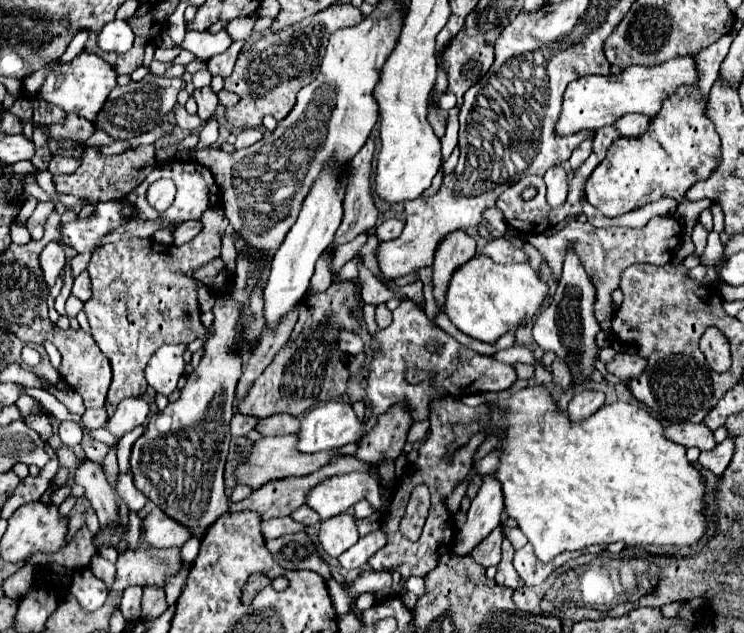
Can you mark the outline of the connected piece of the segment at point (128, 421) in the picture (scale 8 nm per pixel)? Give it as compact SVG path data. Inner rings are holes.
M128 398L128 400L122 400L118 404L114 416L108 418L108 422L104 426L106 426L106 430L110 434L114 434L116 438L122 438L134 426L144 424L148 412L150 412L150 406L148 406L146 400L142 400L142 398Z

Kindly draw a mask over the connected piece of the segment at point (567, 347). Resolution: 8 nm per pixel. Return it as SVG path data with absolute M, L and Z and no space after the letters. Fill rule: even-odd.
M570 246L566 252L566 258L564 258L564 268L562 268L560 280L558 280L558 288L556 288L548 308L536 318L532 336L544 350L550 350L558 358L564 358L564 362L570 368L570 374L572 374L572 384L582 384L582 388L592 382L590 376L596 370L594 364L598 362L598 352L600 352L600 348L596 344L596 334L602 328L594 316L594 302L596 302L596 288L590 280L590 276L586 274L584 266L580 264L578 254Z

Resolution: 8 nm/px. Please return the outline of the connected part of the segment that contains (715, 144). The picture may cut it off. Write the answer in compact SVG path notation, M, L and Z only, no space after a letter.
M680 88L654 116L648 136L640 140L622 136L608 148L608 156L586 180L588 202L608 218L638 210L664 196L682 202L694 182L708 178L716 166L716 156L720 156L720 140L714 124L704 116L704 108L706 98L700 96L698 88Z

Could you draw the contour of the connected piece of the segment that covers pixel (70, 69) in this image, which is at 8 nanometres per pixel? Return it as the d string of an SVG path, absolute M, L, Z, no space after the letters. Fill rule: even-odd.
M86 50L80 52L72 62L60 62L60 58L56 58L46 66L48 66L48 74L44 78L44 84L40 86L38 98L94 122L96 112L104 106L104 100L108 98L108 92L116 86L116 78L118 78L116 70L98 54L90 54Z

